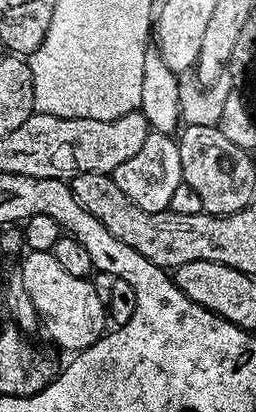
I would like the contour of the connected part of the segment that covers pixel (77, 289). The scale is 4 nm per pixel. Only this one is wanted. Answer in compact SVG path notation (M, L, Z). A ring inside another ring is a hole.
M52 251L32 252L25 254L25 259L21 260L21 274L23 276L24 289L32 298L32 303L36 304L36 309L43 327L47 333L64 349L71 353L81 353L90 348L92 343L99 340L108 327L108 314L105 304L100 301L98 291L95 289L93 280L84 277L74 276L64 270L64 267L57 262Z

